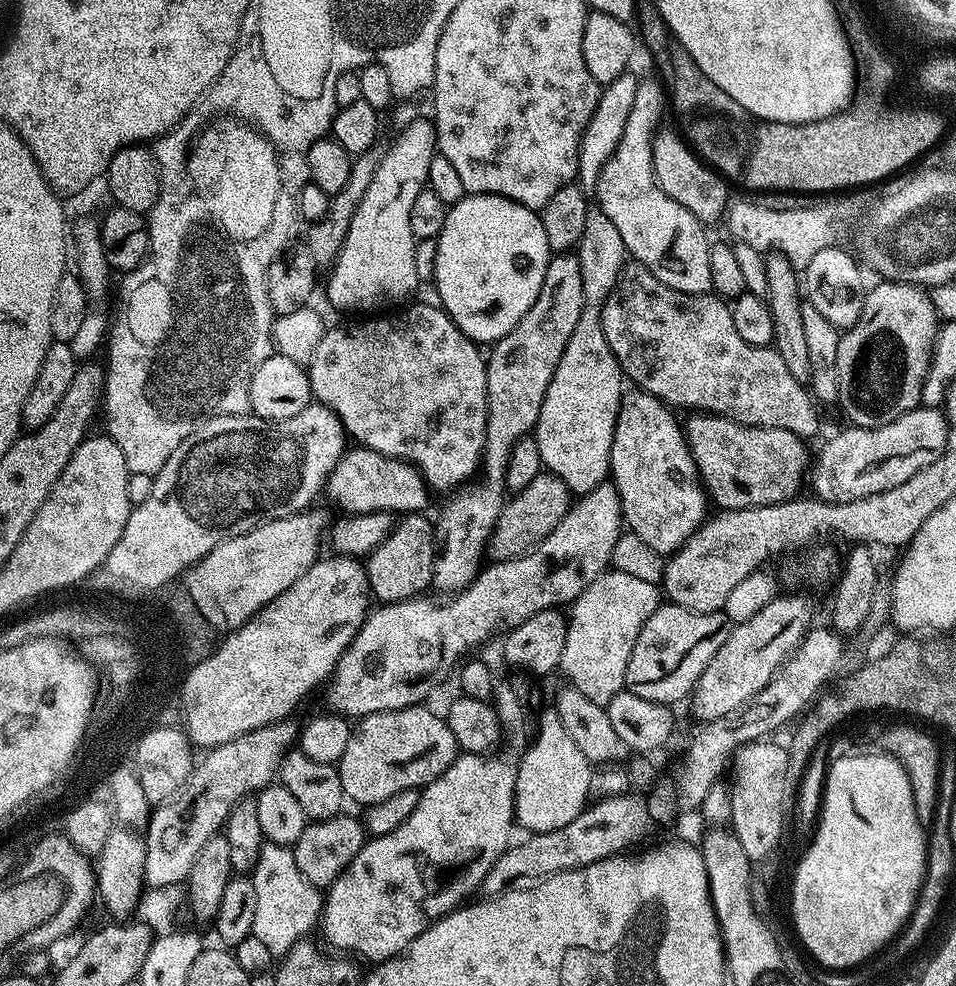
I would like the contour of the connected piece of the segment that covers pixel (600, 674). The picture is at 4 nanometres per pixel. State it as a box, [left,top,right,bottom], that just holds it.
[559,568,662,706]

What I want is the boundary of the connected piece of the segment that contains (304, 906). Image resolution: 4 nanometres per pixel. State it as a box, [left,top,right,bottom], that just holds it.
[250,843,325,957]

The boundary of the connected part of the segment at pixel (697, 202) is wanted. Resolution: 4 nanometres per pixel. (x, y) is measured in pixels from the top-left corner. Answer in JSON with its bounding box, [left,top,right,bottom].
[652,132,730,226]

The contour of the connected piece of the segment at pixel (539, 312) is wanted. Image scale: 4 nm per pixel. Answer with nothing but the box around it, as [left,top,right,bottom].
[432,255,582,594]

